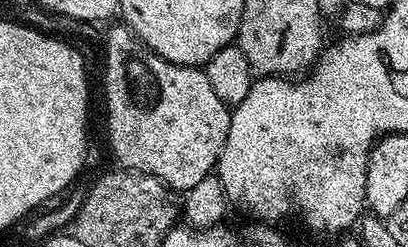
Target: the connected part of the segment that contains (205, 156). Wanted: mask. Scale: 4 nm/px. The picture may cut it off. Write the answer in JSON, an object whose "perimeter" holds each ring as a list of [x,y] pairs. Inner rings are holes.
{"perimeter":[[[118,26],[113,28],[105,36],[105,104],[109,107],[109,144],[113,147],[113,152],[122,160],[126,169],[141,172],[145,176],[154,176],[165,183],[165,187],[170,190],[187,190],[191,186],[196,186],[198,182],[203,182],[217,167],[217,160],[221,157],[223,146],[227,142],[227,130],[229,129],[229,117],[231,115],[230,105],[220,100],[211,90],[211,82],[207,82],[204,71],[200,67],[188,64],[172,64],[162,56],[154,56],[130,28]]]}

